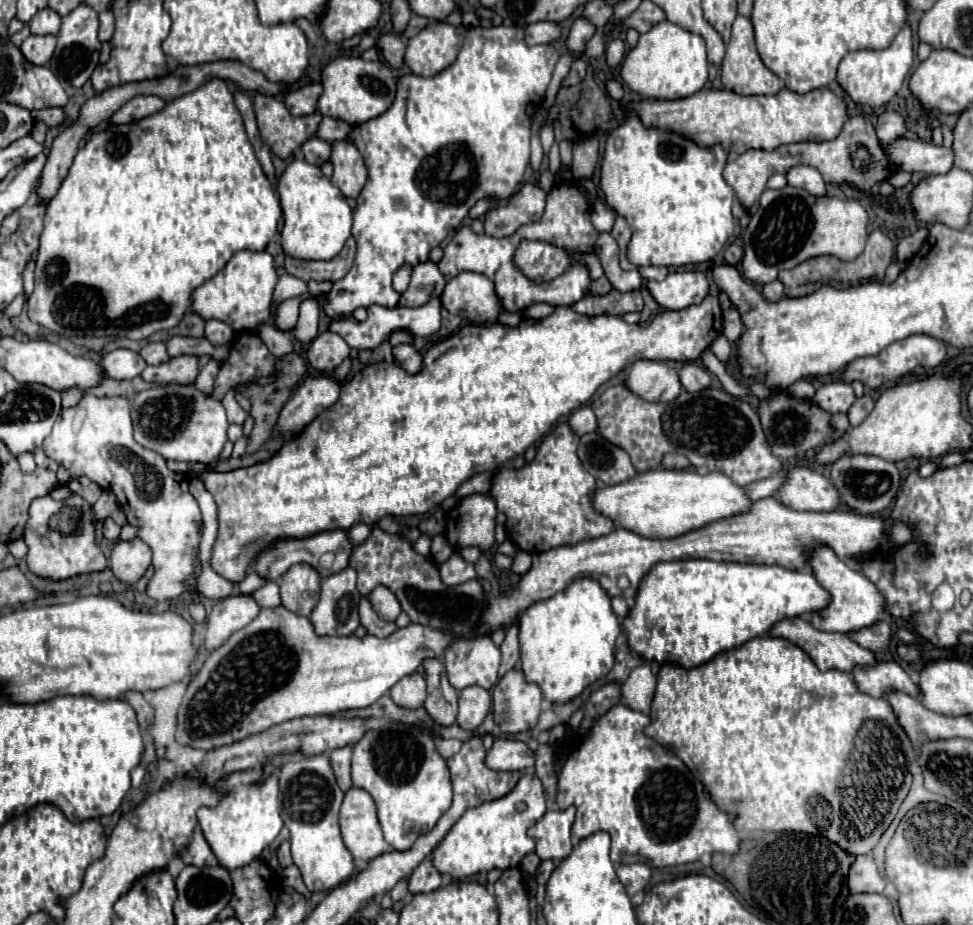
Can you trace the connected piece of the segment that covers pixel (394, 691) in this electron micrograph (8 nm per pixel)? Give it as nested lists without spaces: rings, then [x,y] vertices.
[[[411,673],[393,685],[389,695],[397,705],[407,707],[407,709],[417,709],[423,705],[427,697],[425,677],[421,673]]]

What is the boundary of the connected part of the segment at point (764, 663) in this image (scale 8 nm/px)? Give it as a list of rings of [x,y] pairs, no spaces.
[[[765,635],[765,637],[751,639],[749,643],[733,651],[721,653],[715,659],[699,667],[693,667],[693,669],[683,669],[673,663],[663,665],[657,675],[657,689],[655,689],[655,697],[651,703],[651,725],[645,729],[645,735],[673,749],[675,755],[679,753],[679,759],[689,767],[693,775],[697,773],[697,779],[701,779],[701,783],[705,785],[705,789],[711,793],[715,801],[749,799],[747,813],[737,813],[739,831],[803,831],[811,835],[823,835],[829,841],[843,847],[845,851],[853,855],[863,855],[863,853],[869,853],[877,845],[879,837],[891,825],[893,817],[897,815],[899,805],[903,803],[909,791],[909,769],[907,769],[905,751],[911,749],[911,741],[905,735],[903,727],[899,725],[889,701],[875,699],[867,693],[857,691],[857,685],[849,677],[849,673],[819,671],[815,663],[811,661],[811,657],[801,647],[781,637]]]

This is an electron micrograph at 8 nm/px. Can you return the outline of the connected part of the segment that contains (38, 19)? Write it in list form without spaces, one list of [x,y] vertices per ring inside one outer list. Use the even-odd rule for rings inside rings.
[[[45,7],[45,9],[37,11],[29,21],[29,27],[31,27],[33,35],[57,35],[59,25],[61,25],[61,17],[51,7]]]

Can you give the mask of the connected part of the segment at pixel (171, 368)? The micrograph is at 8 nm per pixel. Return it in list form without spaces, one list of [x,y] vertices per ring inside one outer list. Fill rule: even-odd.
[[[181,355],[181,357],[173,357],[169,363],[161,363],[161,365],[149,365],[141,377],[143,381],[149,383],[157,383],[157,385],[165,385],[165,383],[195,383],[199,375],[199,363],[197,357],[193,355]]]

